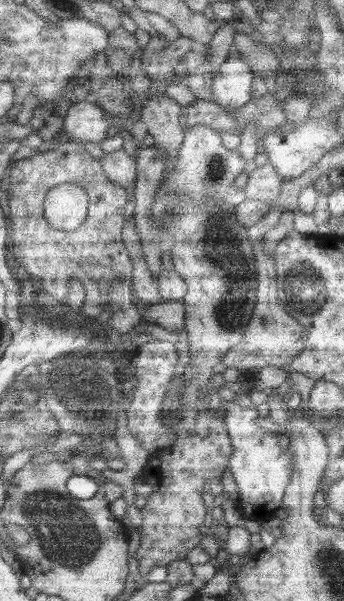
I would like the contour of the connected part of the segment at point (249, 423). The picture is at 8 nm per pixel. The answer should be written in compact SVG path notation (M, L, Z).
M225 404L223 406L225 426L229 432L229 438L235 448L235 456L231 456L229 470L237 482L239 488L239 504L237 510L243 518L249 518L253 522L265 524L277 510L283 510L283 498L289 490L291 474L293 474L293 454L291 448L281 450L279 438L281 432L269 434L267 430L261 430L257 426L259 410L257 408L243 408L239 404Z

